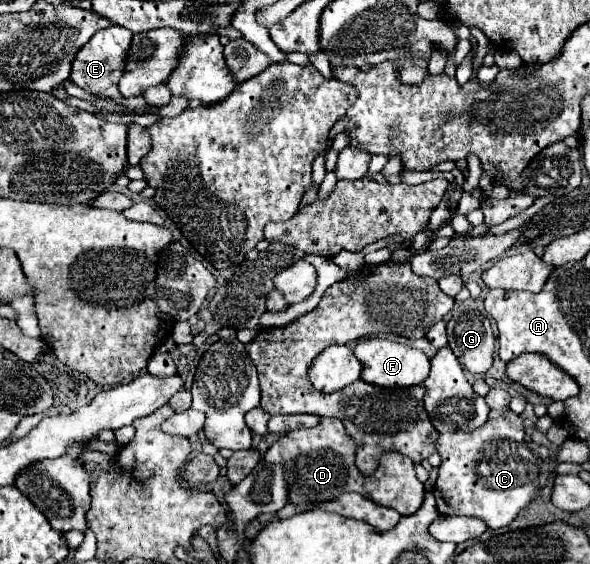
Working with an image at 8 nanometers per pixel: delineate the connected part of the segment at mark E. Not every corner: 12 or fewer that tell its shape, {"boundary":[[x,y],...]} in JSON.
{"boundary":[[97,31],[73,59],[71,81],[121,99],[133,33]]}

